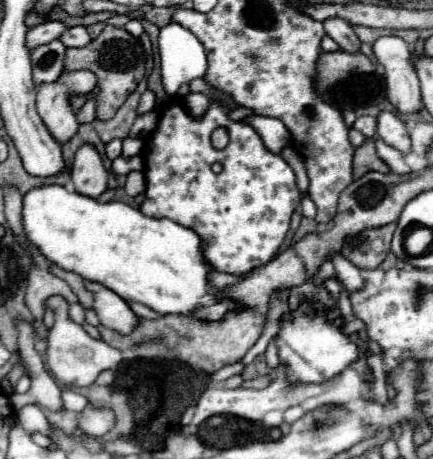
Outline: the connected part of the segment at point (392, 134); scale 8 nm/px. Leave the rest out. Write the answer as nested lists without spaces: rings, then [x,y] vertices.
[[[381,111],[379,113],[379,117],[377,117],[377,133],[387,145],[399,149],[401,153],[411,151],[411,139],[409,139],[407,127],[393,111]]]

